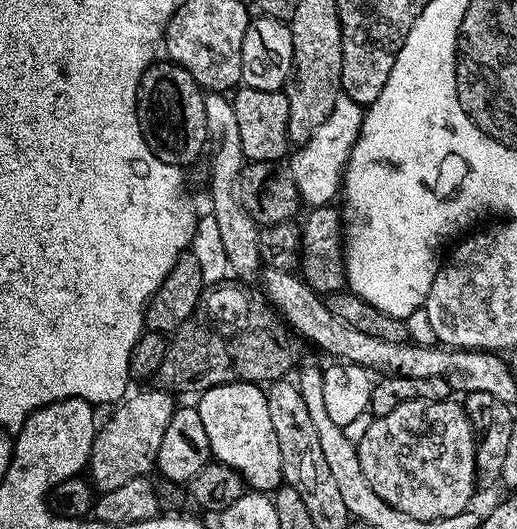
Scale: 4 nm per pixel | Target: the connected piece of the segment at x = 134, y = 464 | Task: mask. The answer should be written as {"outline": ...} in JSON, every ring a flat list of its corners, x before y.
{"outline":[[153,386,149,392,134,392,125,395,111,409,112,417,99,425,92,443,86,472,92,475,91,483,100,492,114,490,117,486,131,482,133,478,148,476,156,468,158,449,162,447,166,426,170,426,170,418,178,407,177,401,172,401,174,396,171,391]]}

